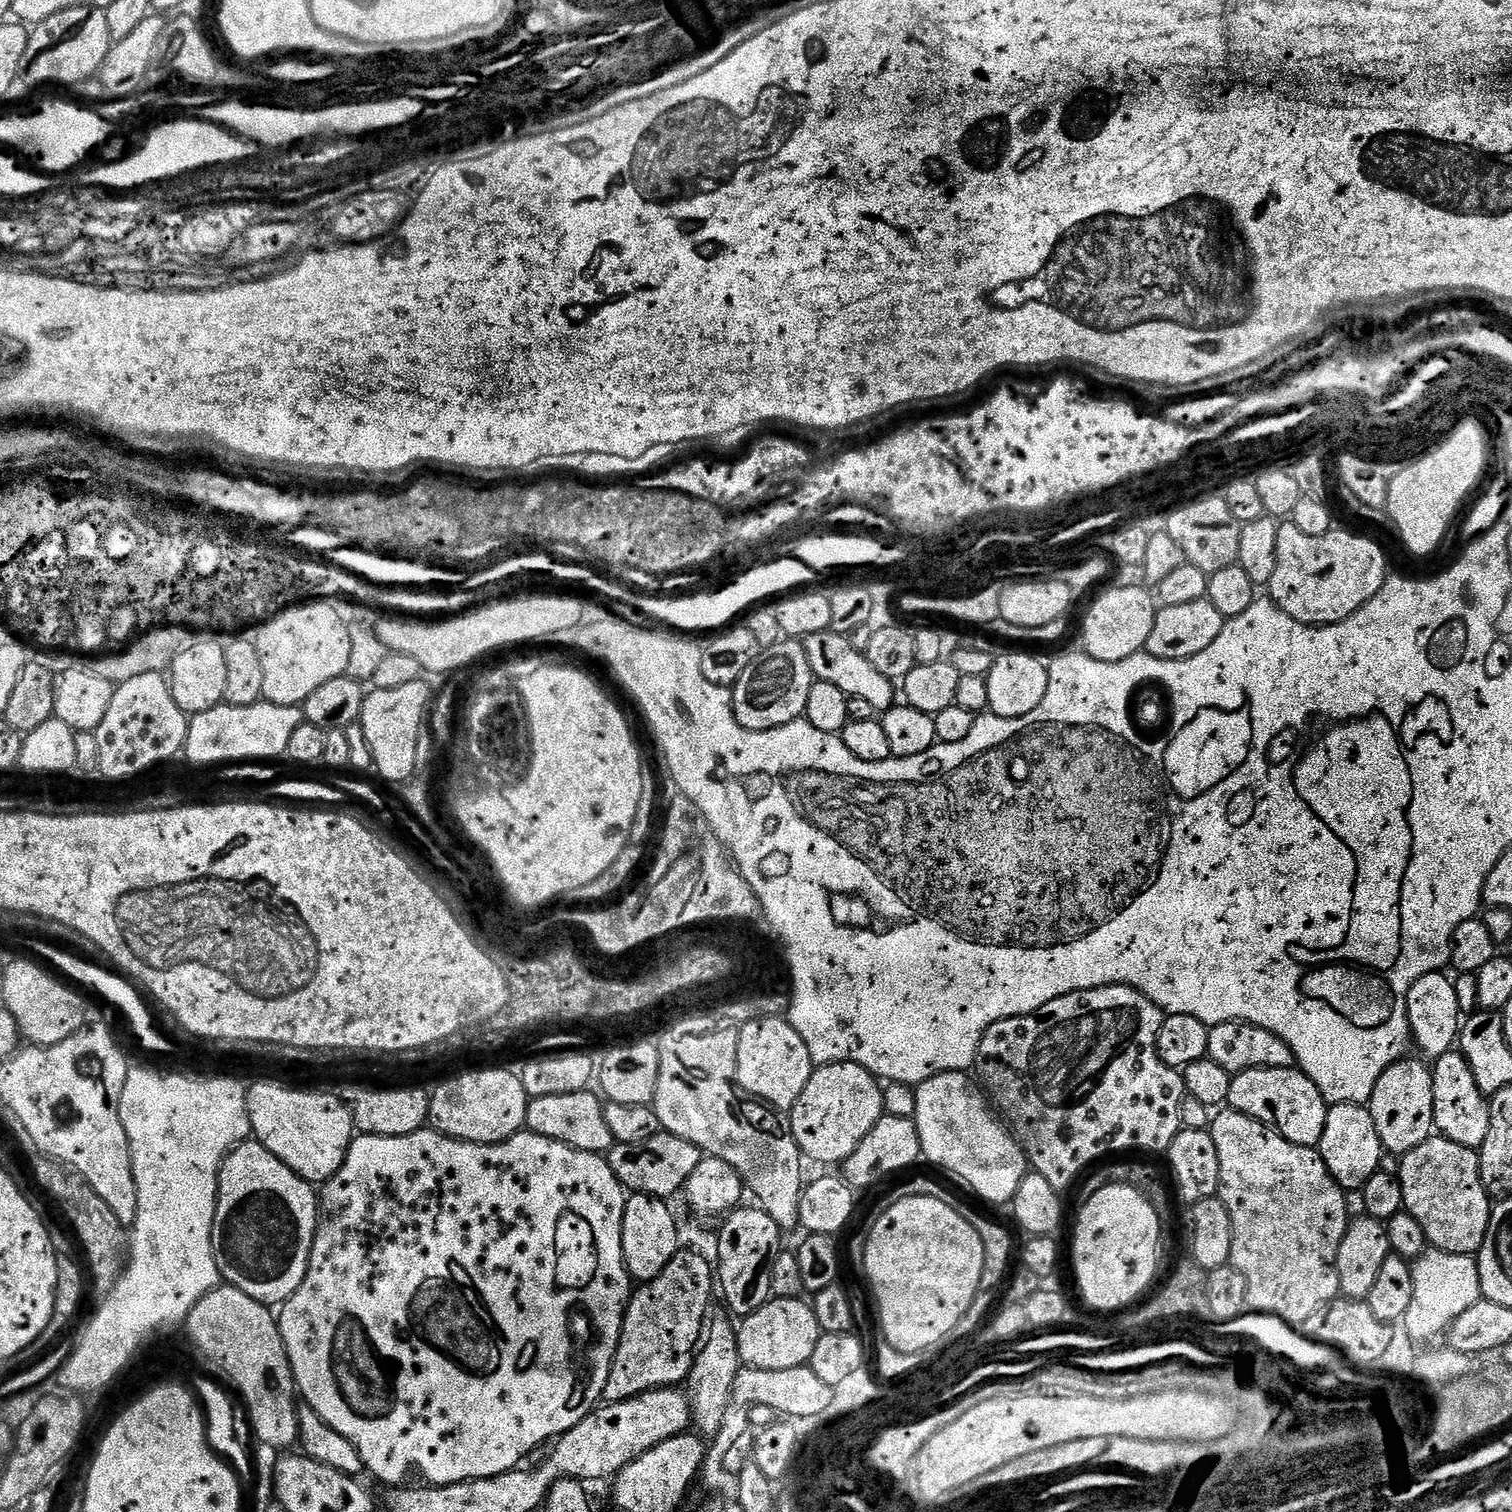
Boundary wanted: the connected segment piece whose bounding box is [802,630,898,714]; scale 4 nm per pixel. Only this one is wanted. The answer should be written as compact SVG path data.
M819 632L803 637L802 643L806 650L806 662L810 662L810 670L813 677L822 682L830 682L838 686L853 701L870 707L876 714L883 714L893 707L898 700L897 685L886 674L874 670L873 664L869 662L867 655L850 646L847 635L842 632Z

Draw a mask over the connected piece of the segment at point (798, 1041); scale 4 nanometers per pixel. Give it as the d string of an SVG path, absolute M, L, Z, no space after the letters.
M783 1016L746 1022L739 1025L738 1031L736 1083L741 1093L771 1104L781 1114L791 1113L814 1071L810 1050L806 1050L802 1034L798 1034L798 1030L794 1030L791 1022Z

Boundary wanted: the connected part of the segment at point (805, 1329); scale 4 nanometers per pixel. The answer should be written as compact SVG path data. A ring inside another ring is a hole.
M771 1299L754 1314L743 1317L736 1328L740 1363L758 1370L794 1370L794 1366L808 1364L821 1338L818 1318L814 1318L811 1303L803 1299Z

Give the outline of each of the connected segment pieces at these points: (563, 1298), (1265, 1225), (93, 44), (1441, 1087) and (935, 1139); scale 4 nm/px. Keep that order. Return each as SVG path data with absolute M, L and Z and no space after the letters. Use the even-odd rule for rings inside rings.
M421 1130L405 1136L365 1136L357 1135L353 1139L343 1166L323 1185L318 1196L318 1223L316 1237L310 1250L310 1262L306 1270L306 1278L302 1278L302 1286L294 1290L289 1300L284 1301L278 1312L278 1323L282 1342L286 1346L286 1354L290 1358L292 1376L303 1403L312 1408L327 1422L342 1438L350 1438L354 1442L354 1450L362 1458L367 1475L381 1480L384 1486L400 1486L405 1483L411 1468L417 1468L425 1476L429 1485L457 1484L467 1480L481 1480L497 1476L503 1472L511 1472L517 1467L519 1460L523 1461L542 1442L556 1440L569 1432L582 1418L592 1413L604 1400L606 1378L610 1378L610 1370L614 1362L614 1354L618 1350L620 1331L624 1325L624 1310L628 1307L629 1299L634 1291L634 1281L628 1275L628 1267L624 1264L622 1254L622 1222L624 1221L624 1201L626 1189L618 1182L614 1170L610 1170L607 1159L594 1152L580 1152L565 1144L559 1144L545 1136L539 1136L527 1130L521 1130L503 1144L471 1144L465 1140L455 1140L452 1136L444 1136L435 1130Z
M1225 1107L1213 1115L1210 1131L1218 1149L1218 1198L1230 1214L1232 1227L1230 1264L1246 1278L1249 1309L1256 1314L1277 1316L1293 1326L1303 1326L1306 1318L1314 1318L1314 1314L1340 1296L1336 1259L1350 1223L1349 1197L1334 1182L1316 1148L1298 1146L1246 1114Z
M81 2L73 8L58 10L58 14L50 14L50 18L29 31L20 78L13 86L11 95L24 96L39 84L80 84L91 76L93 79L99 73L102 62L106 62L106 54L112 46L104 9Z
M1458 1050L1444 1052L1431 1065L1434 1078L1434 1128L1439 1135L1450 1142L1458 1142L1458 1146L1466 1146L1479 1150L1482 1142L1486 1142L1486 1134L1492 1132L1490 1126L1489 1097L1478 1090L1478 1082L1474 1082L1474 1070L1470 1070L1470 1062Z
M937 1071L915 1085L918 1104L914 1119L923 1159L928 1159L936 1168L945 1168L950 1175L957 1176L964 1184L969 1184L982 1199L989 1200L992 1204L1007 1205L1016 1197L1018 1186L1030 1171L1028 1158L1024 1155L1020 1141L1012 1135L1005 1121L994 1111L993 1105L978 1087L977 1081L964 1072L952 1071Z

